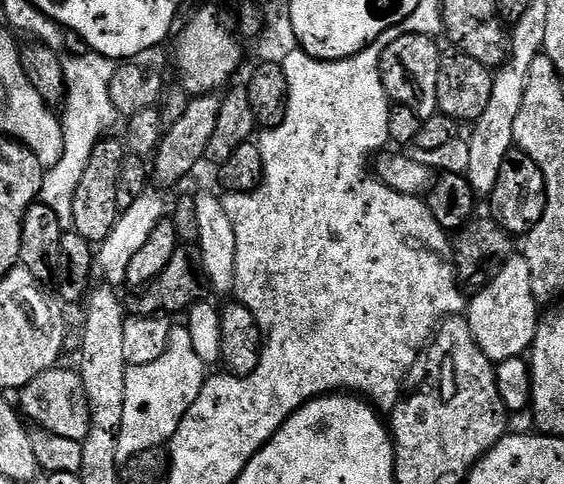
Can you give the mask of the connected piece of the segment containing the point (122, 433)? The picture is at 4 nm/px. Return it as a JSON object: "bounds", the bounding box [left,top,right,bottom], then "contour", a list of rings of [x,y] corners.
{"bounds":[117,325,207,463],"contour":[[[174,325],[169,332],[167,348],[151,364],[130,366],[125,372],[123,420],[117,432],[118,463],[131,460],[139,452],[164,447],[173,437],[183,416],[195,404],[207,377],[207,364],[195,352],[188,325]]]}

